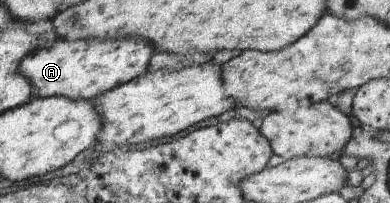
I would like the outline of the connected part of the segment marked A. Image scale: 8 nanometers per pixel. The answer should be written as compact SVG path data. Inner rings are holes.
M116 38L110 40L56 40L50 47L41 47L17 62L17 71L32 84L32 97L49 98L62 96L71 100L92 100L98 94L122 85L146 72L148 60L154 53L151 42L139 38Z

